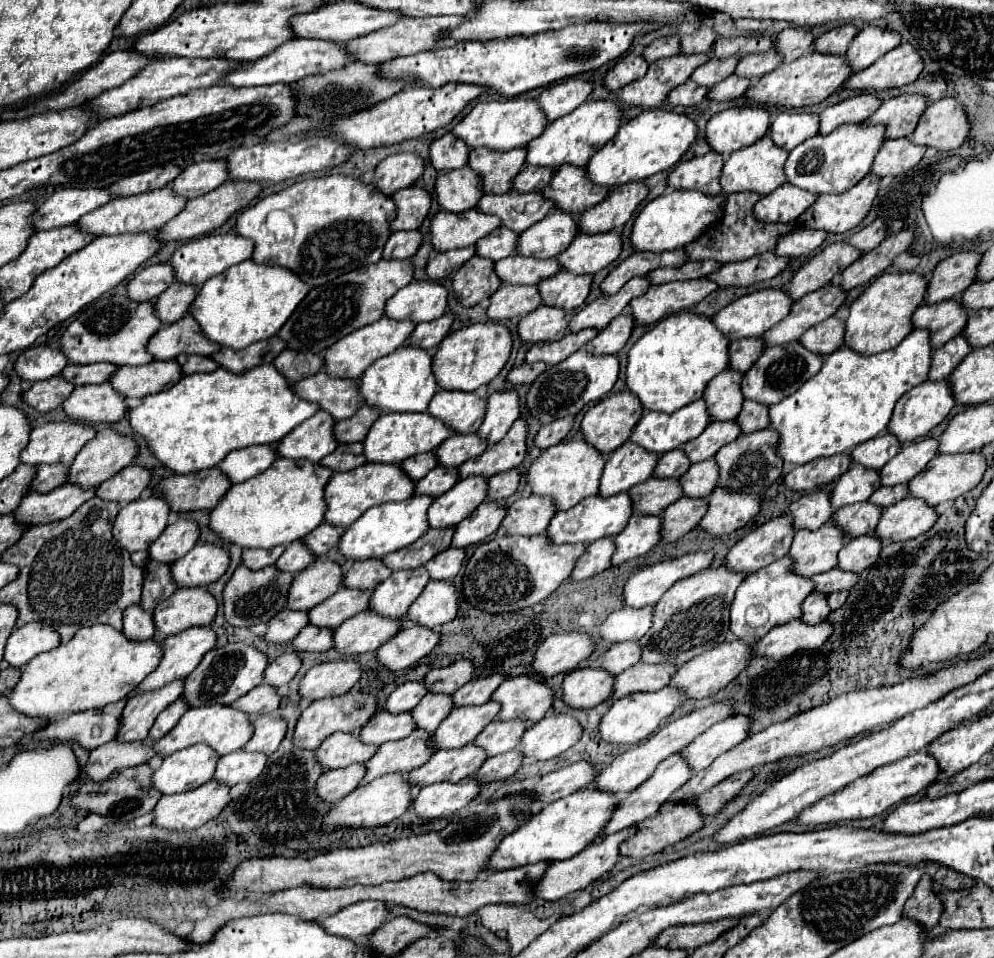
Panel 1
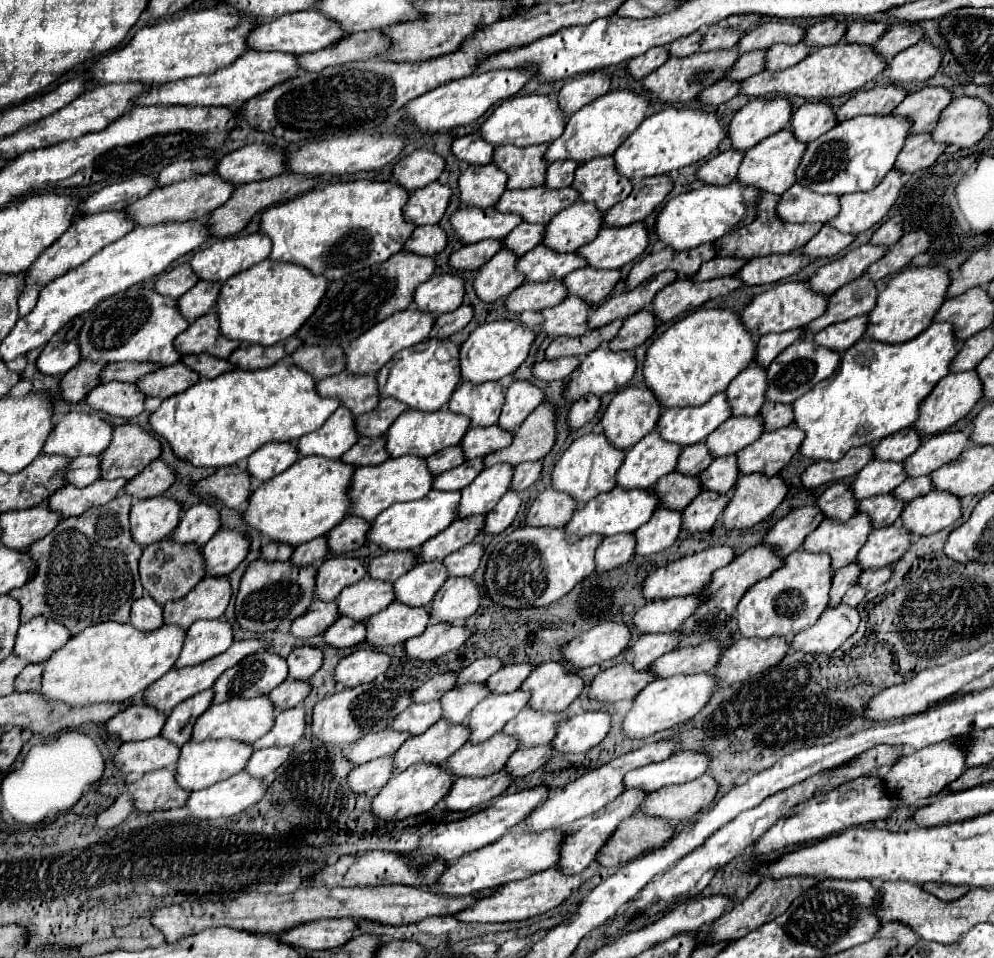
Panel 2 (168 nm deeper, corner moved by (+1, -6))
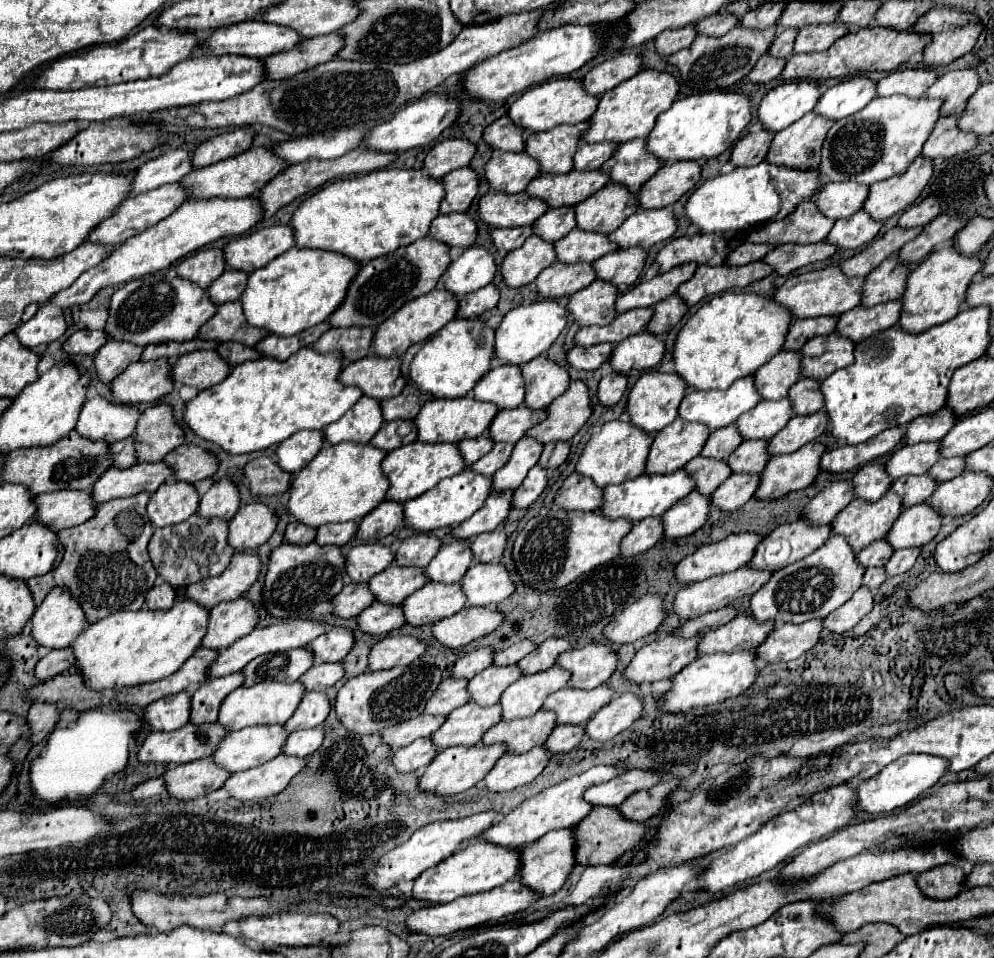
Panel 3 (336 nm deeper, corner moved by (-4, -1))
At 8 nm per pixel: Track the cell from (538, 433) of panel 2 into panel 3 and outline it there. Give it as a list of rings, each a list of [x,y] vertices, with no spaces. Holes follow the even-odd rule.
[[[570,382],[568,390],[562,396],[558,396],[546,412],[546,420],[528,430],[526,436],[538,440],[540,444],[570,440],[592,412],[586,384]]]

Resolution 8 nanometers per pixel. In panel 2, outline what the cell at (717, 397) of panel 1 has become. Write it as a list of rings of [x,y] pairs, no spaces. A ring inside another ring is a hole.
[[[749,365],[741,371],[727,387],[727,397],[733,409],[733,417],[757,415],[765,403],[767,389],[767,369],[759,365]]]

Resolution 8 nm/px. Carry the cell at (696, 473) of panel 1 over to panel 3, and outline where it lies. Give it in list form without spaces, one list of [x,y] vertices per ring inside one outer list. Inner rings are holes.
[[[744,440],[728,458],[728,466],[732,470],[732,474],[760,474],[766,460],[768,460],[768,454],[764,452],[764,440]]]

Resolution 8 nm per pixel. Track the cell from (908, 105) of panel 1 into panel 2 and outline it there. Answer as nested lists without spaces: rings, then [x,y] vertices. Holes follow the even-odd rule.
[[[929,85],[921,91],[909,93],[893,113],[913,121],[911,133],[931,133],[939,121],[941,111],[951,103],[951,99],[953,95],[947,87]]]

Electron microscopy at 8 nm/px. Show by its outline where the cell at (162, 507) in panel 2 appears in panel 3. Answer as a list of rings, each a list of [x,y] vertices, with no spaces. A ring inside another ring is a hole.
[[[166,480],[148,500],[146,512],[154,528],[184,522],[198,510],[198,494],[194,484]]]

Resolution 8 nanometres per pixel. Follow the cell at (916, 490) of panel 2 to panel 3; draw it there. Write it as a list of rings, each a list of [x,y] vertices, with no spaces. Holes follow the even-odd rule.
[[[940,458],[928,472],[936,484],[952,480],[964,472],[964,458]]]

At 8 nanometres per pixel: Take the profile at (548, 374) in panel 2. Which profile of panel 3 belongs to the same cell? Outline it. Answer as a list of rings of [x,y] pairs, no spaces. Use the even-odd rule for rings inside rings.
[[[596,344],[590,348],[576,346],[566,352],[566,360],[576,370],[596,370],[602,362],[608,360],[612,352],[612,344]]]

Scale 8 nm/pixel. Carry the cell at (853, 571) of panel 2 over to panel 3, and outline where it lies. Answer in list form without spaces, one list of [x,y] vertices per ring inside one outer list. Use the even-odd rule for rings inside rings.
[[[876,540],[876,544],[870,544],[868,548],[864,548],[862,552],[856,554],[856,560],[864,566],[864,568],[872,568],[872,566],[884,566],[888,562],[888,556],[892,556],[892,548],[888,548],[888,544],[884,544],[882,540]]]

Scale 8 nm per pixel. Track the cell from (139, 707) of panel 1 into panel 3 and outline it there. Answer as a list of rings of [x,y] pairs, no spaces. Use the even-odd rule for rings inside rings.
[[[288,620],[288,622],[268,626],[268,628],[254,628],[250,634],[246,634],[244,638],[240,638],[238,642],[234,642],[232,646],[228,646],[226,650],[222,650],[216,656],[216,660],[208,666],[208,678],[206,680],[216,680],[216,678],[222,678],[226,674],[234,674],[240,668],[244,668],[244,664],[254,660],[256,656],[262,656],[262,654],[268,654],[268,652],[280,652],[280,650],[292,650],[292,648],[308,646],[324,630],[326,628],[324,628],[322,622],[312,622],[312,620],[296,620],[296,622]]]

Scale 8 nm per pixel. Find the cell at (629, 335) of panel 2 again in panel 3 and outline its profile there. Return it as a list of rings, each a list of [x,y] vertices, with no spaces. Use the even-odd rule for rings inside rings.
[[[672,294],[654,306],[654,316],[650,318],[646,330],[652,332],[654,336],[662,336],[672,326],[676,326],[686,312],[688,312],[688,306],[676,294]]]

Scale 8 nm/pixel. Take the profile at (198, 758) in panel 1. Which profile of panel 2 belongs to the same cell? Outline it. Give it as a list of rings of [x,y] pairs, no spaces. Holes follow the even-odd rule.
[[[207,739],[207,741],[191,741],[181,747],[181,757],[177,763],[177,783],[183,789],[205,789],[211,787],[217,781],[223,781],[239,771],[245,769],[247,761],[251,759],[253,753],[251,743],[241,743],[241,741],[231,741],[231,739]]]

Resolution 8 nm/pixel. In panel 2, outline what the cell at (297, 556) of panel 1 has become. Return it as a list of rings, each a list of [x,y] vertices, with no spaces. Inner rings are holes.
[[[327,535],[315,537],[303,545],[299,545],[291,557],[291,563],[295,565],[319,565],[327,557]]]

